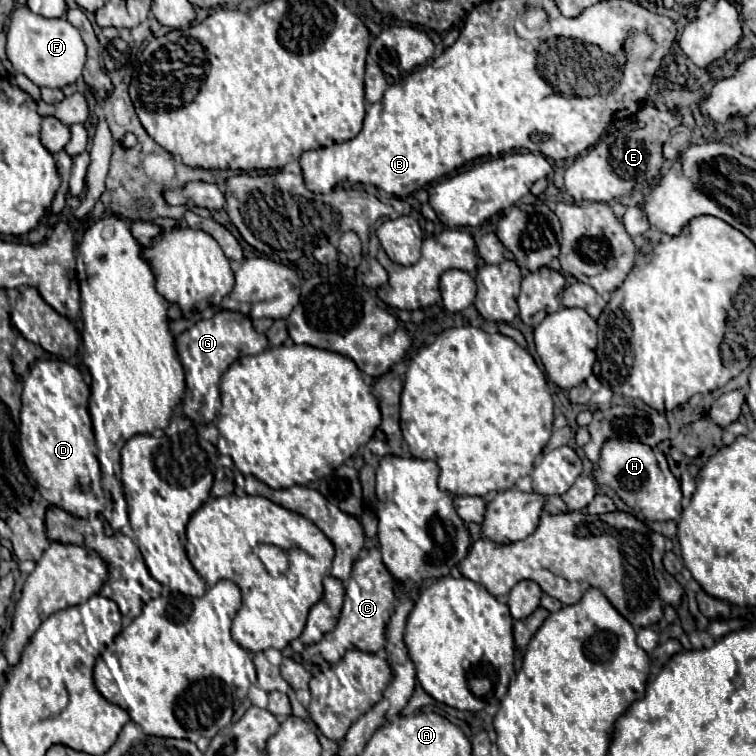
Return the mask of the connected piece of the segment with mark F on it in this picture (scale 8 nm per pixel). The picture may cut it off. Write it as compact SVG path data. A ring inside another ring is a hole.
M27 7L13 11L7 33L7 57L17 73L23 73L39 87L65 87L81 77L85 65L85 43L79 31L65 19L45 19Z

